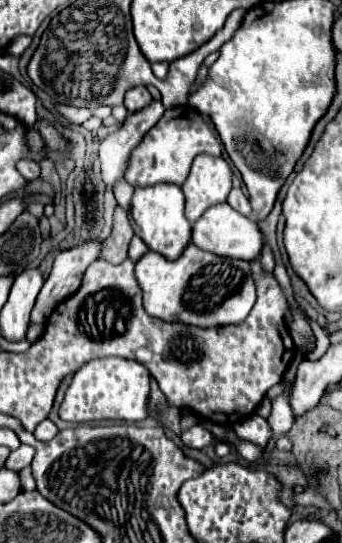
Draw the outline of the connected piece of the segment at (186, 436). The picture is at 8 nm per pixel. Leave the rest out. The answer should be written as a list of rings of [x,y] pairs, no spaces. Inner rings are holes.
[[[195,423],[191,429],[187,429],[181,437],[183,437],[183,443],[185,443],[185,445],[195,447],[195,449],[203,449],[203,447],[207,447],[207,445],[219,443],[219,439],[217,439],[209,429],[205,429],[205,427],[199,425],[199,423]]]

